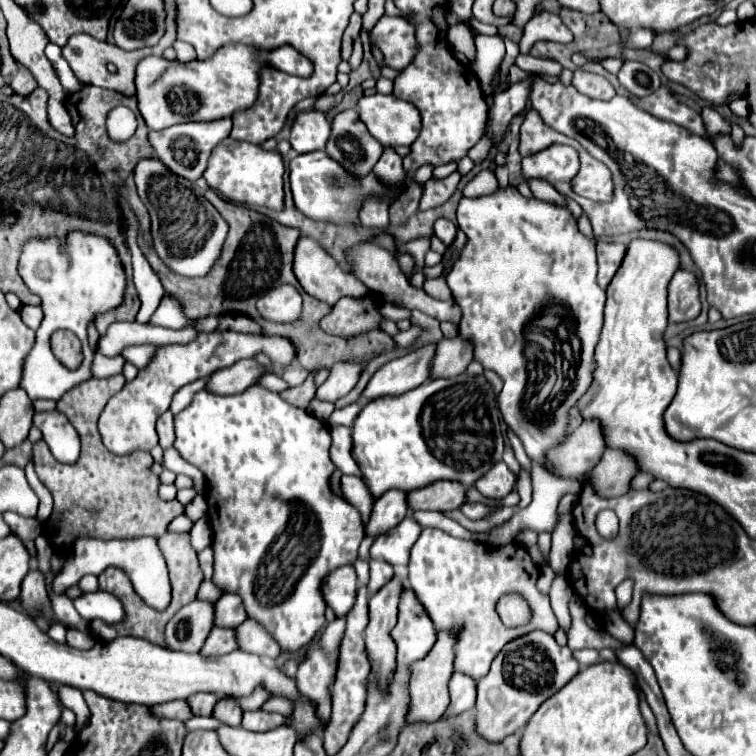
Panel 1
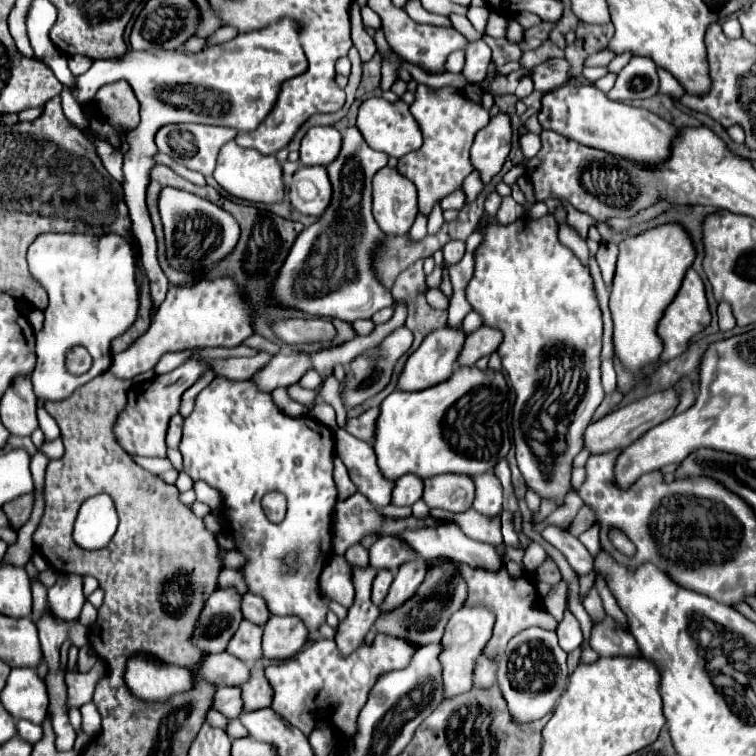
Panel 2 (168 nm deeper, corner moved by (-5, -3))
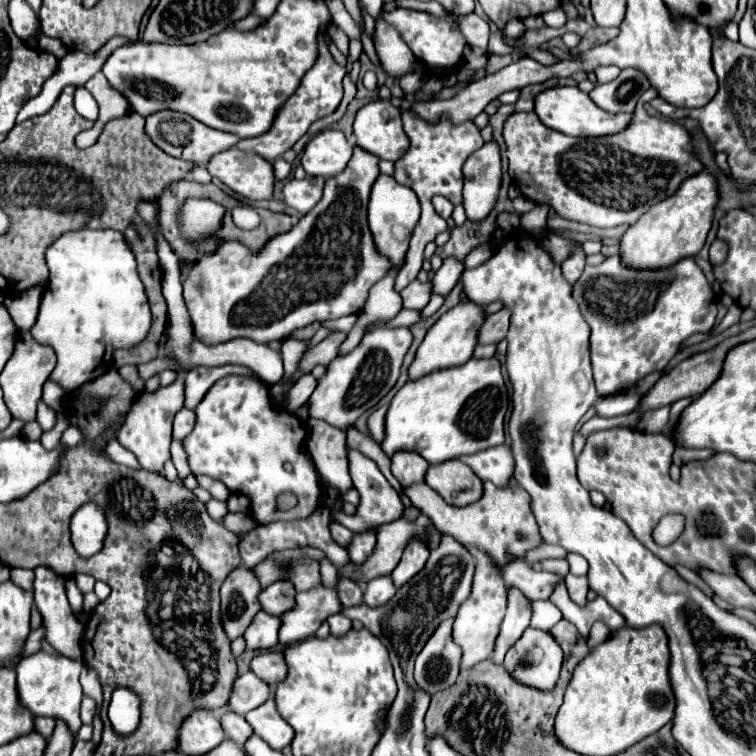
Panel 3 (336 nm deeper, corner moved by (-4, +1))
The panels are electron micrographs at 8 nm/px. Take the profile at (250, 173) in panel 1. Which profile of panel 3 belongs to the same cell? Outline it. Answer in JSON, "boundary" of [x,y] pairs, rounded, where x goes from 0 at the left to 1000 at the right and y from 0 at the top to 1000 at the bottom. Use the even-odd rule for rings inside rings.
{"boundary":[[[307,194],[302,200],[286,202],[275,216],[275,226],[280,234],[291,237],[299,247],[325,263],[344,266],[360,261],[360,216],[333,200],[323,202]]]}

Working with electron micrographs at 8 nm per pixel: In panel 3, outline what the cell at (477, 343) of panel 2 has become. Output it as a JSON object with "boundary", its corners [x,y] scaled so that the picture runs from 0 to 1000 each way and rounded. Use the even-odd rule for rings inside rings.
{"boundary":[[[664,409],[653,417],[646,417],[638,435],[635,435],[635,448],[632,454],[659,454],[669,446],[675,433],[675,411]]]}

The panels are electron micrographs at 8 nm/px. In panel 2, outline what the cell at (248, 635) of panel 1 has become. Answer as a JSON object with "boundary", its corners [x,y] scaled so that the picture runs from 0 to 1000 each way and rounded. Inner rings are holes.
{"boundary":[[[356,816],[348,829],[348,869],[385,872],[406,848],[406,832],[393,816]]]}

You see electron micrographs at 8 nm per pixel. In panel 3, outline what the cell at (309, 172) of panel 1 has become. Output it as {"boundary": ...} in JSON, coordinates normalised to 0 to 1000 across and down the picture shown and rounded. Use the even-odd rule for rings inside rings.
{"boundary":[[[405,234],[399,239],[384,237],[376,245],[373,255],[381,274],[397,282],[407,282],[426,263],[426,250],[429,250],[429,234]]]}

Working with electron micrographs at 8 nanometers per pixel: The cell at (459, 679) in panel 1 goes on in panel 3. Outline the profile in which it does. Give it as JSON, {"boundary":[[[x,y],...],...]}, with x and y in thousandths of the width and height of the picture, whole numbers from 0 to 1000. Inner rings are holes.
{"boundary":[[[675,779],[675,784],[672,784],[672,808],[669,808],[667,821],[664,821],[664,832],[661,832],[661,840],[656,845],[656,856],[653,856],[653,866],[651,866],[651,872],[656,877],[667,874],[669,861],[701,829],[701,816],[704,816],[701,792],[693,790],[693,784],[688,784],[685,779]]]}

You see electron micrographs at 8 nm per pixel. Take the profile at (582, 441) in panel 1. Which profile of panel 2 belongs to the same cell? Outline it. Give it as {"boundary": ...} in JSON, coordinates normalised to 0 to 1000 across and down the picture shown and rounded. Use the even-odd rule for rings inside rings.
{"boundary":[[[880,515],[880,517],[872,517],[872,520],[861,520],[861,522],[856,522],[856,525],[845,528],[845,530],[837,530],[837,533],[832,533],[827,538],[819,538],[819,541],[803,546],[800,552],[795,552],[792,557],[784,557],[774,567],[774,575],[771,575],[774,594],[782,602],[806,599],[811,594],[827,594],[837,583],[843,583],[853,570],[858,570],[861,565],[866,565],[874,557],[885,554],[890,549],[893,538],[896,538],[896,520],[890,515]]]}

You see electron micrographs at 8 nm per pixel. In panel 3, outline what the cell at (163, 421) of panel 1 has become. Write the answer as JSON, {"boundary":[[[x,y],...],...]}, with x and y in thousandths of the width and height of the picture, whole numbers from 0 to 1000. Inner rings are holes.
{"boundary":[[[241,538],[233,546],[233,554],[230,554],[230,581],[238,581],[241,583],[257,567],[257,557],[259,557],[257,544]]]}

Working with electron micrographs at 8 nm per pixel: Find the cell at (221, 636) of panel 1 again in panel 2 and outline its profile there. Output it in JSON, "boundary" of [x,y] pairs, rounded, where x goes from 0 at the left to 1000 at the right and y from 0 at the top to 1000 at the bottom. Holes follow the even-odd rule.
{"boundary":[[[319,821],[313,837],[300,853],[300,864],[316,869],[324,877],[335,877],[345,869],[345,829],[329,821]]]}

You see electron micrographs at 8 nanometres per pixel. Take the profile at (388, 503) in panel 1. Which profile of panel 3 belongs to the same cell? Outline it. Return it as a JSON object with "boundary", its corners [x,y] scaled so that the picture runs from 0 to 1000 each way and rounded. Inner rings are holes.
{"boundary":[[[529,597],[519,602],[519,628],[529,636],[532,644],[545,639],[558,639],[561,626],[566,620],[566,610],[545,597]]]}

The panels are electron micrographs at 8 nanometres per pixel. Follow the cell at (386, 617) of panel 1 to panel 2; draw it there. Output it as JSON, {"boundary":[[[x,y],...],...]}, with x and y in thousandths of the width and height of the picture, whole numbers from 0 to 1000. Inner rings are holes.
{"boundary":[[[552,737],[549,742],[533,745],[522,755],[522,766],[517,771],[517,779],[509,795],[501,800],[501,808],[515,811],[515,806],[525,806],[525,800],[533,800],[552,782],[552,776],[562,766],[562,758],[565,758],[565,745],[557,742],[557,737]]]}

